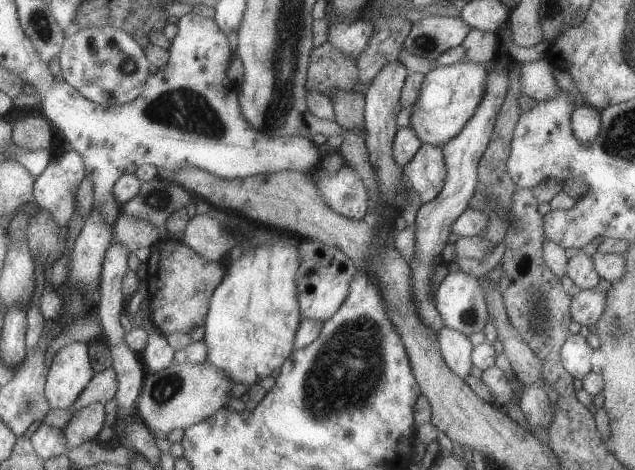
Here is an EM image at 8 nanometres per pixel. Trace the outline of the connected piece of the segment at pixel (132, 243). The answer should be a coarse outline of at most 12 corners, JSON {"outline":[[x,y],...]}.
{"outline":[[122,213],[111,229],[114,241],[134,252],[160,239],[150,221]]}

